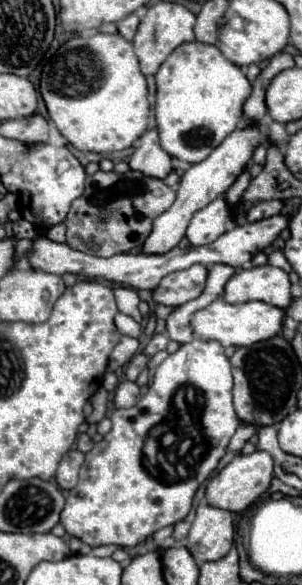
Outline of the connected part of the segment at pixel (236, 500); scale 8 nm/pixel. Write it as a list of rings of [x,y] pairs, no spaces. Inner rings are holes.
[[[253,452],[253,454],[237,454],[221,472],[217,472],[205,490],[207,504],[213,508],[229,510],[229,512],[243,512],[249,508],[271,484],[273,478],[273,458],[267,452]]]

